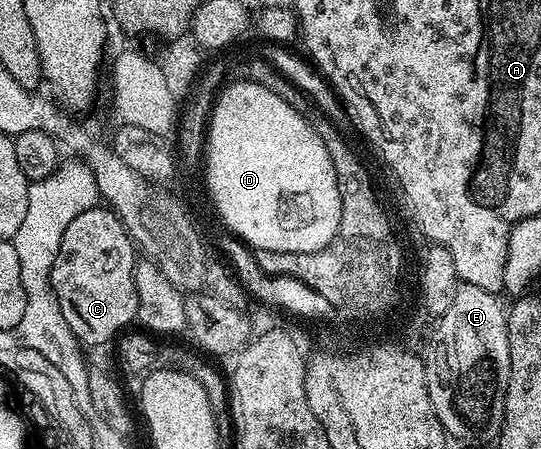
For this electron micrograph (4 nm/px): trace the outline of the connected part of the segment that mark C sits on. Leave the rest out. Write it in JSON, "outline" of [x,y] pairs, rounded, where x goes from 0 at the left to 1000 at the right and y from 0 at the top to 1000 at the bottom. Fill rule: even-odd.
{"outline":[[[200,459],[153,468],[153,477],[133,490],[131,503],[124,503],[116,539],[109,539],[109,566],[102,566],[102,592],[94,592],[94,637],[116,690],[116,708],[124,708],[124,726],[131,726],[152,768],[200,766],[244,724],[238,719],[253,713],[250,601],[255,577],[246,528],[231,510],[231,497]]]}

